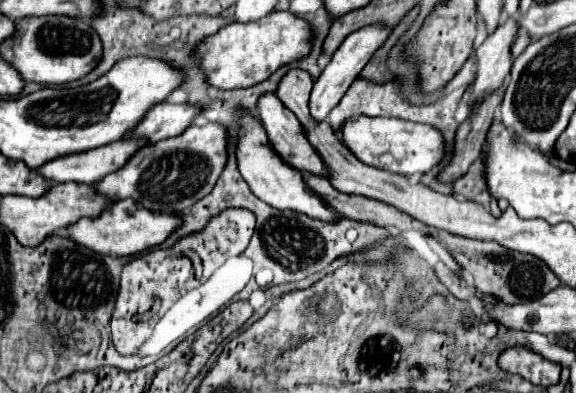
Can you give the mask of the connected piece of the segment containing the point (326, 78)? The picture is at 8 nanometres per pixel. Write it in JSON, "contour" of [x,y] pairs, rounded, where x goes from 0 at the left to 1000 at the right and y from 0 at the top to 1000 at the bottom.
{"contour":[[[641,64],[641,69],[630,69],[616,84],[609,84],[599,109],[592,109],[592,120],[578,135],[575,155],[568,160],[568,170],[557,181],[557,191],[550,196],[550,206],[543,211],[543,232],[540,232],[540,252],[536,252],[536,282],[540,282],[540,298],[550,303],[550,308],[561,308],[571,282],[589,262],[589,252],[599,242],[602,221],[620,201],[620,191],[627,186],[627,176],[637,165],[637,155],[648,145],[648,135],[661,120],[661,109],[672,99],[679,74],[672,69],[655,69],[655,64]]]}

